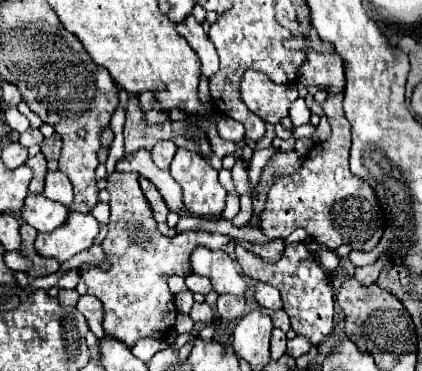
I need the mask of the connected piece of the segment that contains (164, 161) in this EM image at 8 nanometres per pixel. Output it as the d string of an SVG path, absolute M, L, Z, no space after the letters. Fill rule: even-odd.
M159 141L159 143L153 147L153 151L151 151L155 165L157 165L159 169L169 169L175 151L177 151L177 147L175 147L173 141Z

